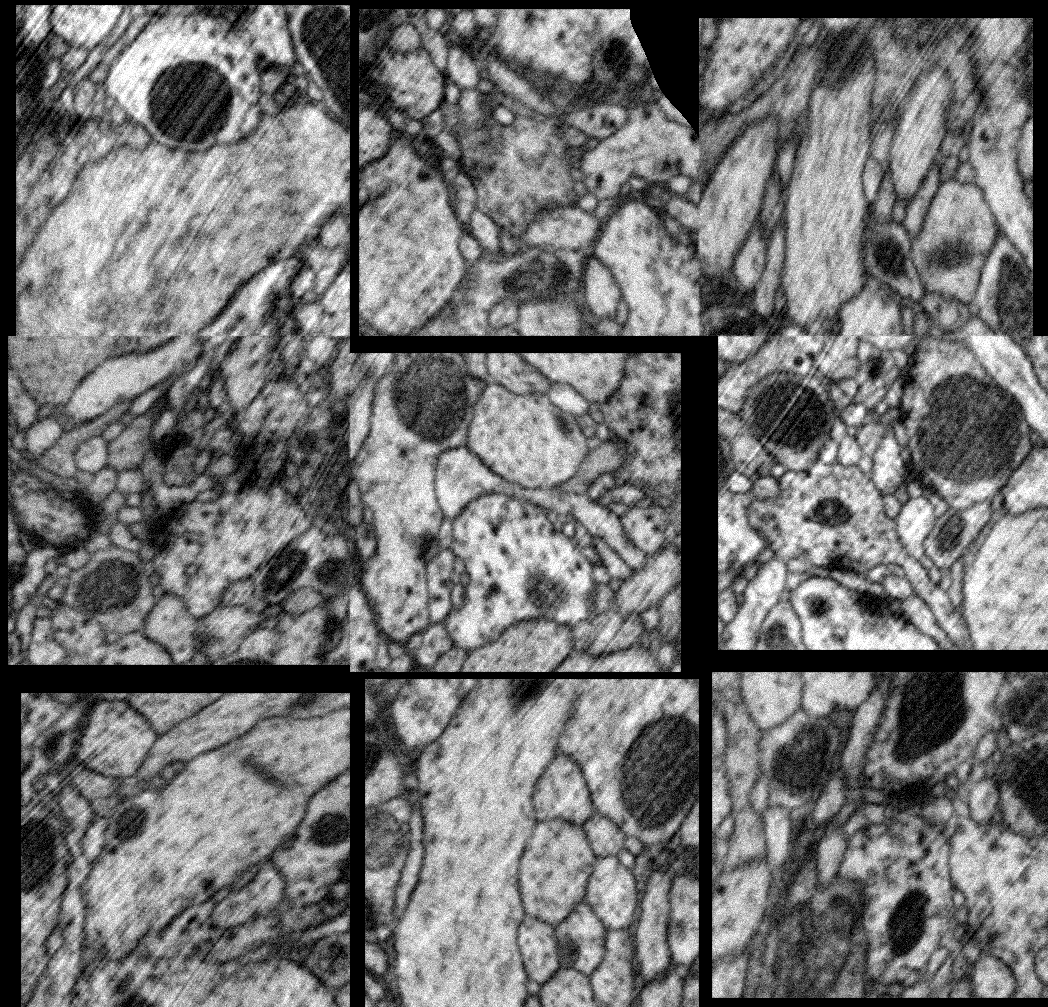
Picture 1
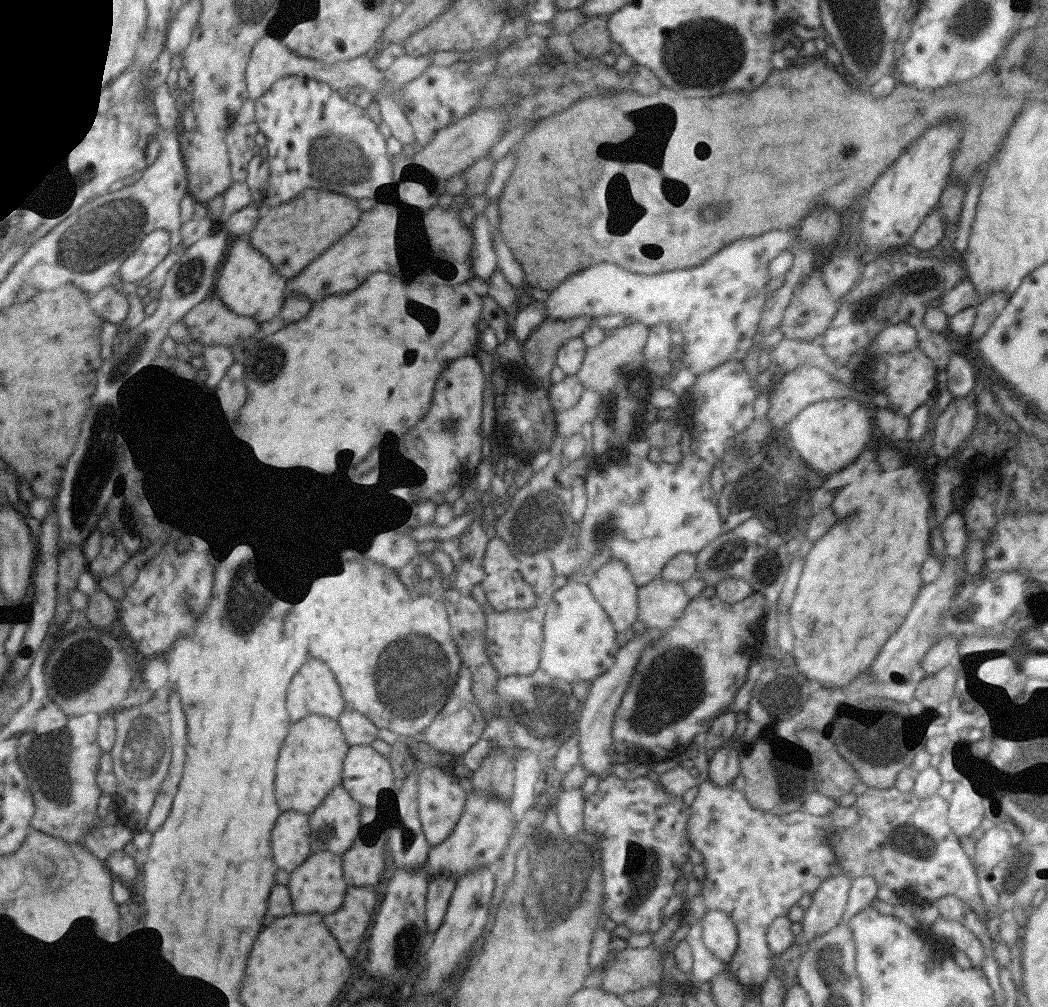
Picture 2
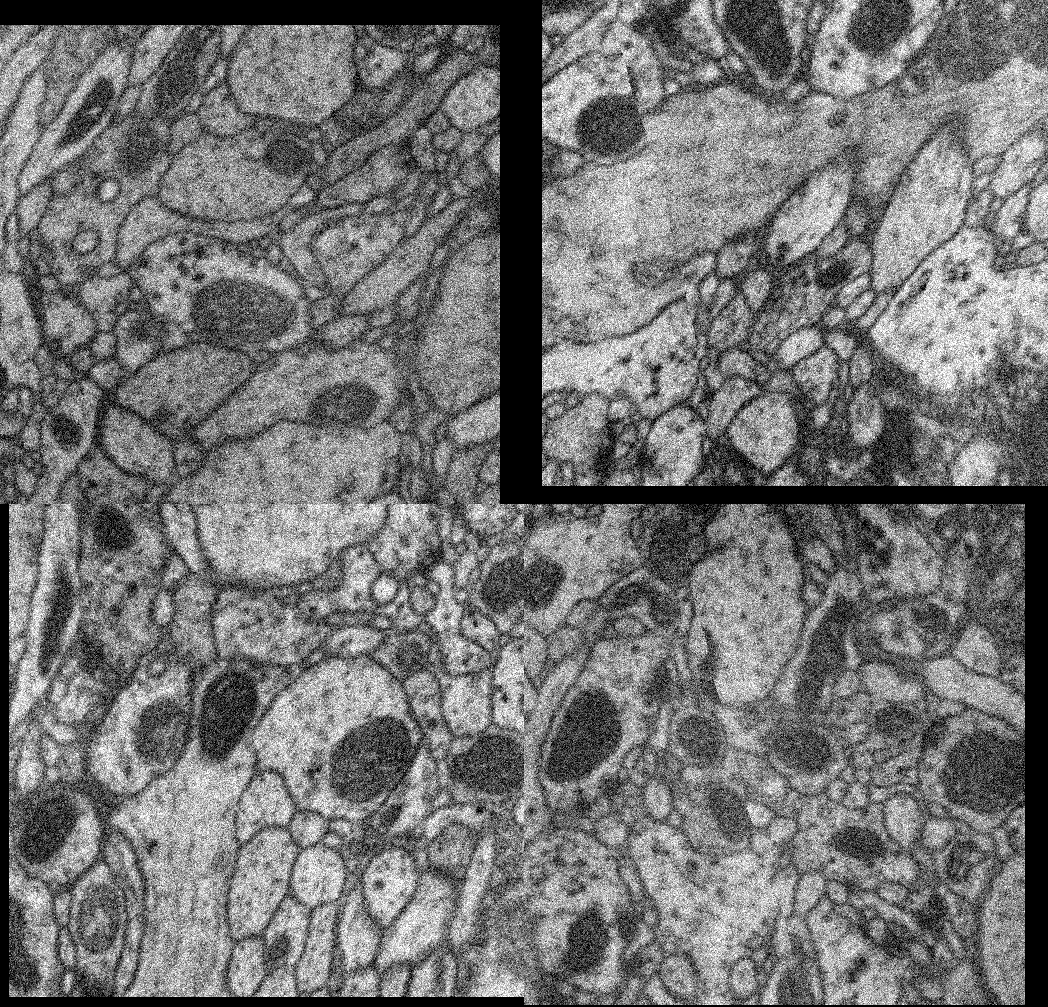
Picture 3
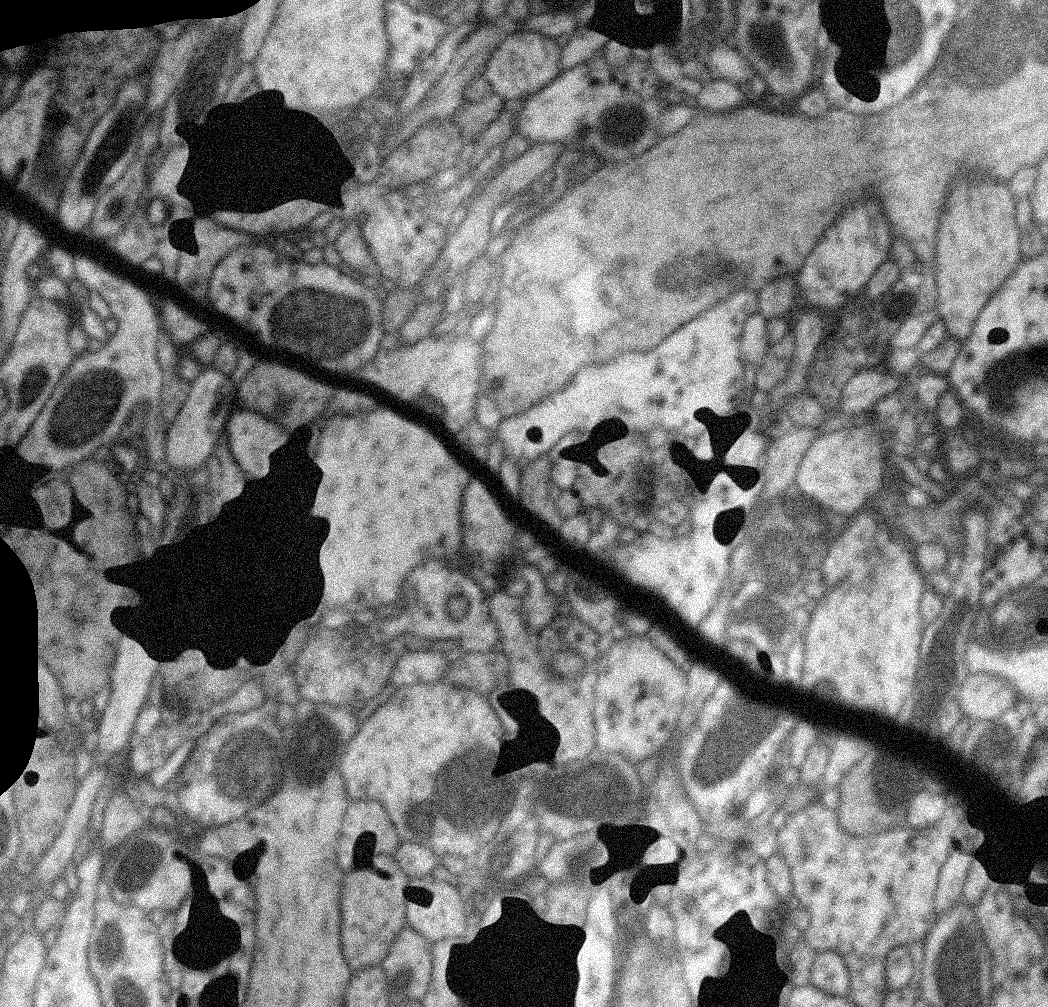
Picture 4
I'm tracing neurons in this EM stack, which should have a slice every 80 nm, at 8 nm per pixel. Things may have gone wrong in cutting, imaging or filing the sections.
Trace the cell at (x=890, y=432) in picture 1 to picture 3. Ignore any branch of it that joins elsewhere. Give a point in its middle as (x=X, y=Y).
(x=903, y=813)

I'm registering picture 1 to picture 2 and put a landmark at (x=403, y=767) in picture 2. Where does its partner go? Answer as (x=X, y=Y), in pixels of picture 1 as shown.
(x=647, y=883)

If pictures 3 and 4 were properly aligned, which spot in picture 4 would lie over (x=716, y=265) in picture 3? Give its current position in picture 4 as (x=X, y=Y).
(x=757, y=299)

